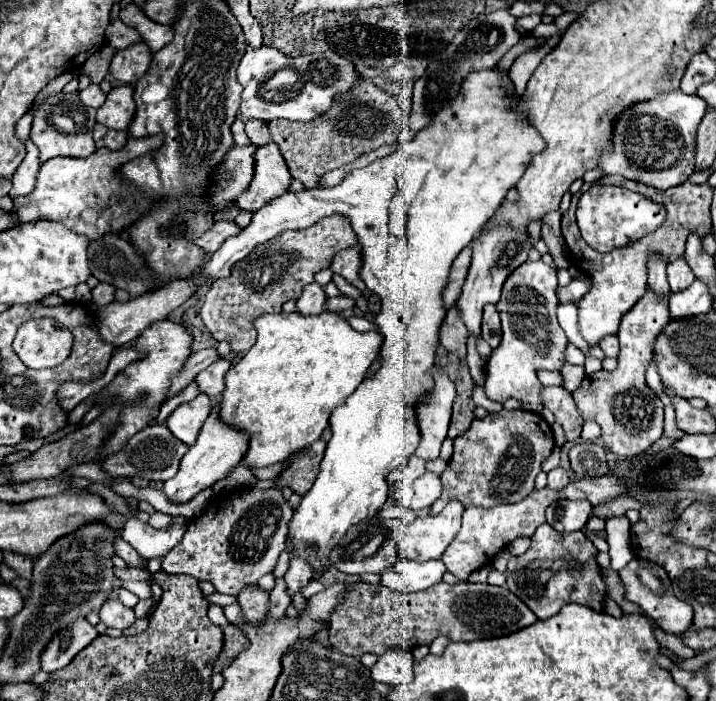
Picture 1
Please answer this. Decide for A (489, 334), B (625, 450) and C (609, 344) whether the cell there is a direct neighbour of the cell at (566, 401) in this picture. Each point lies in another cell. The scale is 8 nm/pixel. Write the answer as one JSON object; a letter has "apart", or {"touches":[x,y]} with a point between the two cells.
{"A":"apart","B":{"touches":[577,407]},"C":"apart"}

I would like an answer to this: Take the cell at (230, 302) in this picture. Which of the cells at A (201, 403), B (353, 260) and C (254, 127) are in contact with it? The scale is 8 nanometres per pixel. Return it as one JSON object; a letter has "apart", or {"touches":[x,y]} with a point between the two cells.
{"A":"apart","B":{"touches":[338,251]},"C":"apart"}

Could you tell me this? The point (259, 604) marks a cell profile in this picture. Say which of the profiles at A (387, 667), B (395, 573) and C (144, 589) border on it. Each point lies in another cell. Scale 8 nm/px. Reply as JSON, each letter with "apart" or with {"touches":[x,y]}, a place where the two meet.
{"A":"apart","B":"apart","C":"apart"}

